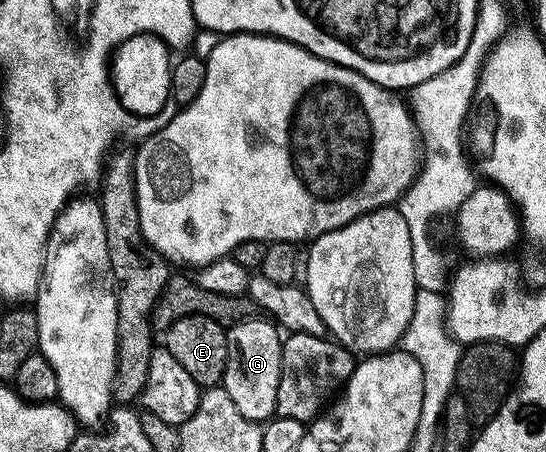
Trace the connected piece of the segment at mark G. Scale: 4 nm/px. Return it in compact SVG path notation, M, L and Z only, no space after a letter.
M267 318L246 320L227 329L227 345L229 358L225 362L222 388L245 418L256 422L272 419L277 406L277 382L281 382L283 340L280 329Z

